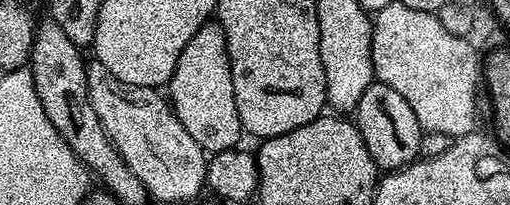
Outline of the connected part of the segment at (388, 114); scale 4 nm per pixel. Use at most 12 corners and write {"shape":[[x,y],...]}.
{"shape":[[372,82],[353,113],[380,170],[419,159],[424,128],[393,86]]}

